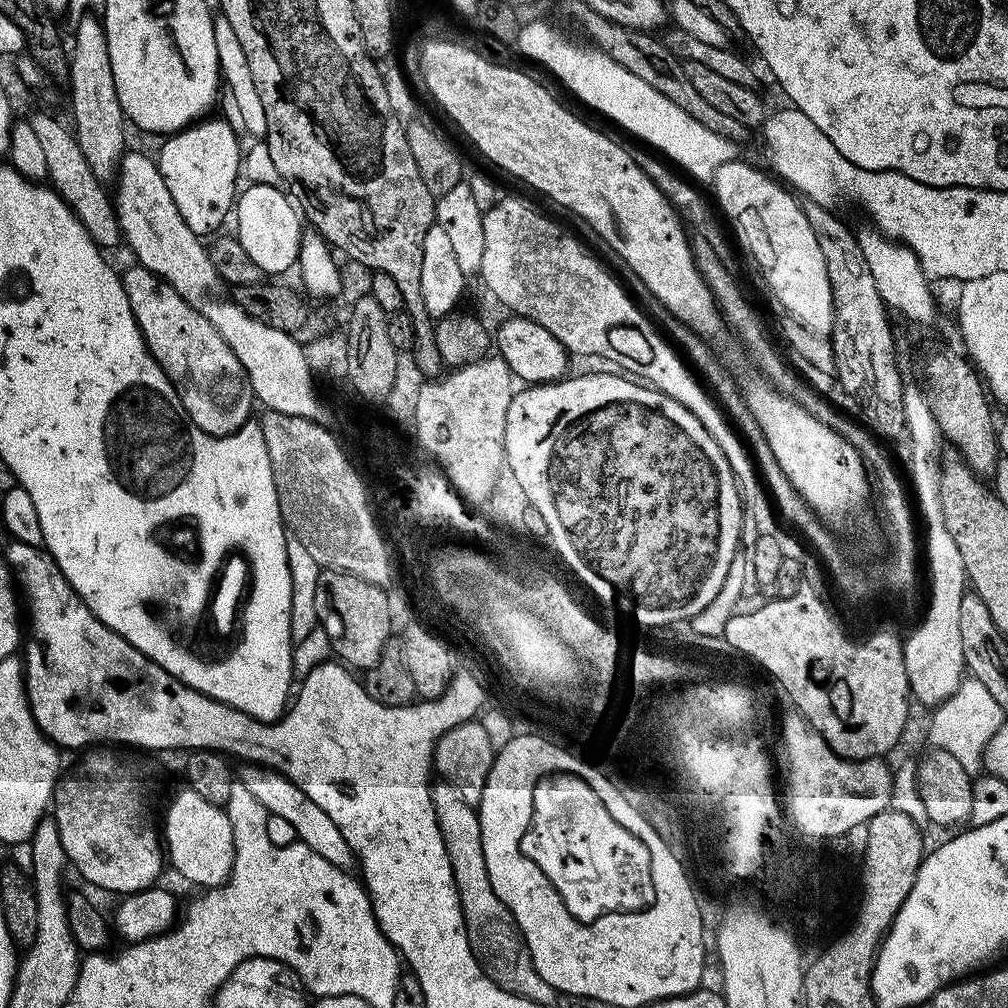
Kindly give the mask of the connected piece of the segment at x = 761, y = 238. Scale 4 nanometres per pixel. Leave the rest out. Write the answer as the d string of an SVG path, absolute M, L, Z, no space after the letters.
M737 158L726 162L726 166L718 166L714 177L717 200L715 203L718 208L720 203L719 211L730 228L732 223L731 231L734 236L736 231L741 246L752 255L753 262L764 271L764 280L768 283L769 290L776 295L779 307L790 313L799 324L806 326L811 332L828 336L836 322L836 311L832 301L830 278L826 274L826 260L822 258L822 246L818 246L814 226L810 226L801 201L796 201L797 197L775 175L767 176L762 169L755 168L752 164L743 164L742 161L743 159Z

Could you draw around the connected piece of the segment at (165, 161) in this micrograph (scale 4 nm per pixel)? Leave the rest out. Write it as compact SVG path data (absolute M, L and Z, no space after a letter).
M222 118L208 119L169 135L158 155L160 173L166 178L166 187L170 189L170 198L174 198L174 206L178 206L178 214L198 234L215 233L215 228L227 216L229 219L238 195L236 179L239 181L242 176L241 137Z

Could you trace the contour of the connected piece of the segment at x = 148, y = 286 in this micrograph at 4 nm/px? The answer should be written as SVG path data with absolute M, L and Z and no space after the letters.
M135 262L129 264L128 269L123 269L122 279L126 294L130 298L130 308L134 310L136 325L140 327L140 332L144 336L148 353L160 363L162 370L175 386L186 414L202 431L211 436L230 436L239 433L253 415L254 397L245 379L244 368L235 356L234 350L226 344L225 338L222 338L211 322L201 312L194 310L194 306L190 306L190 302L186 302L186 298L182 298L182 294L178 294L178 290L170 287L161 276L154 275Z

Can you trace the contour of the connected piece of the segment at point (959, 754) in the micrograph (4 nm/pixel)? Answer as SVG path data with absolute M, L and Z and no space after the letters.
M975 678L961 680L958 690L950 699L942 701L932 716L932 725L928 728L928 740L933 749L954 754L958 762L969 774L981 771L984 751L987 744L994 738L995 732L1006 722L1006 714L994 702L990 690L982 686Z

